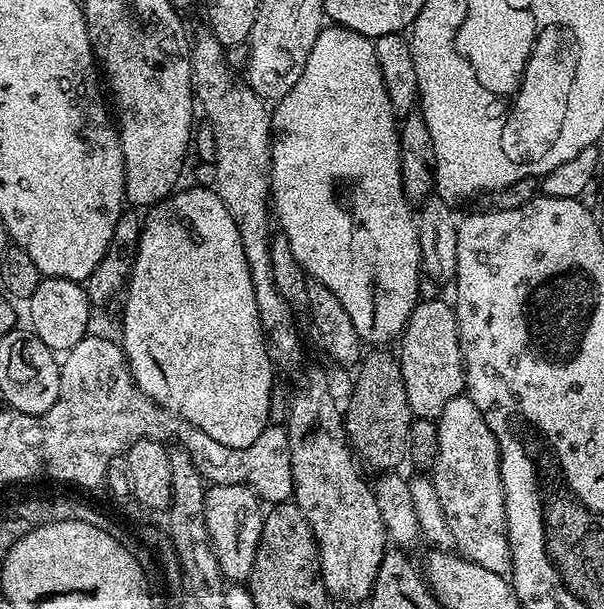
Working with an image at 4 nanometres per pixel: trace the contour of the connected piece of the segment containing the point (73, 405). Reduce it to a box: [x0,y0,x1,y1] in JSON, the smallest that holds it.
[27,336,293,505]

